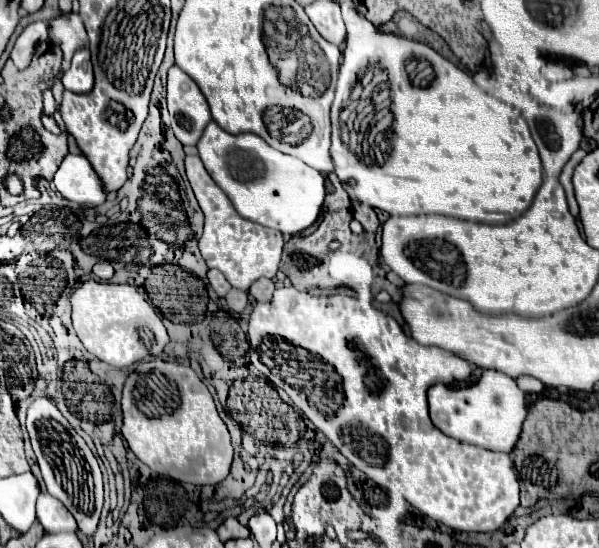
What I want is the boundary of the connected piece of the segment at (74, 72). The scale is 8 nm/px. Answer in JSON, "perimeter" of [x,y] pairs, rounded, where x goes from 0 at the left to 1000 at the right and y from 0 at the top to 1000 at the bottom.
{"perimeter":[[[144,86],[127,93],[127,100],[120,104],[117,126],[104,133],[104,151],[120,170],[150,170],[154,166],[157,137],[154,137],[150,93]]]}

